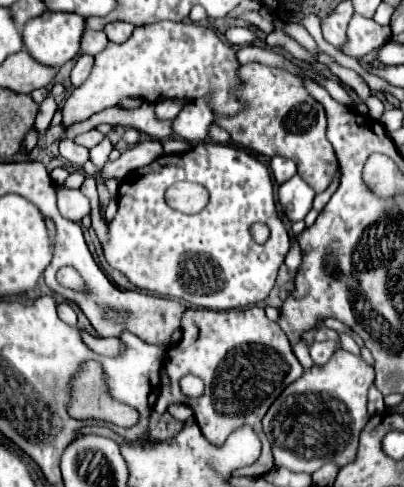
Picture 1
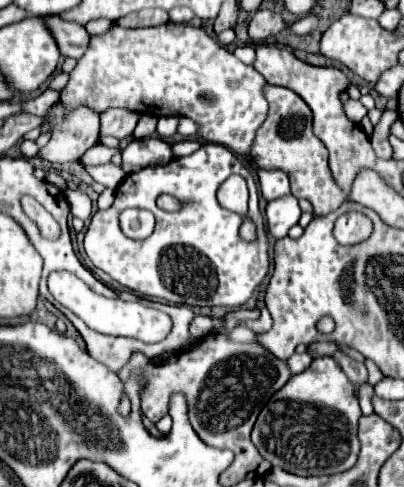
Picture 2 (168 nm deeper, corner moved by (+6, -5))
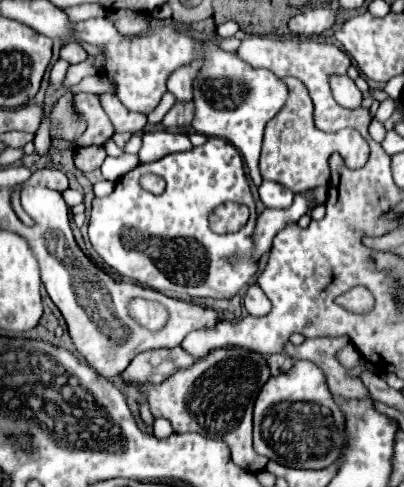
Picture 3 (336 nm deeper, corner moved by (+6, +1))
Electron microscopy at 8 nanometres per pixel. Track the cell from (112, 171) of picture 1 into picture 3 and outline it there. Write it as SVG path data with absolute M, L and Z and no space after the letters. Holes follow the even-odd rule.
M158 130L158 132L146 132L144 134L142 148L140 148L138 156L140 156L140 162L154 162L154 160L164 158L166 154L186 152L192 148L194 146L186 134Z

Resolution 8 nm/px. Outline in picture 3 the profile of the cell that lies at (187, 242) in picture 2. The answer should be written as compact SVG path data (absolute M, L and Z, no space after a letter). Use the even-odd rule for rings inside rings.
M208 138L204 146L198 146L194 150L168 154L156 162L136 166L134 170L130 170L126 176L122 176L116 182L116 188L110 196L94 198L90 224L88 224L88 236L94 250L102 256L102 260L110 268L114 268L118 274L126 276L128 280L140 286L158 290L162 294L176 294L186 298L234 298L242 288L250 284L250 278L258 270L258 266L250 260L254 222L256 222L256 208L254 208L254 198L248 186L248 178L244 174L242 156L226 140ZM146 172L154 172L166 180L164 194L154 196L140 188L138 180ZM224 202L246 204L250 208L250 222L238 232L214 234L208 226L208 216L214 210L214 206L220 206ZM228 256L238 256L240 262L230 264L226 260Z

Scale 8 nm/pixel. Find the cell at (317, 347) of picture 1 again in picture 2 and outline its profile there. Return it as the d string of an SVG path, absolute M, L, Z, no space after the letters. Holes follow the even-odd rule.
M304 352L304 354L294 354L294 356L290 356L288 360L286 360L286 364L290 366L290 370L292 370L292 374L300 374L300 372L304 372L310 364L312 364L312 356L308 354L308 352Z

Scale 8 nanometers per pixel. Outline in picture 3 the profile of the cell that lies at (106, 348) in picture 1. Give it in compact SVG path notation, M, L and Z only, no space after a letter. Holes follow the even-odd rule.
M216 350L192 368L180 370L162 384L136 386L146 392L154 418L170 420L174 432L198 432L228 444L232 460L244 470L258 458L252 448L252 408L258 390L270 378L266 360L252 350Z

